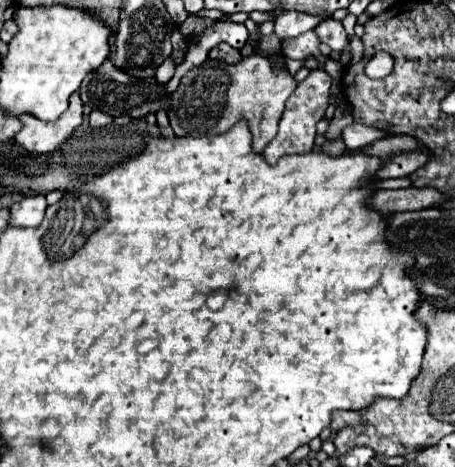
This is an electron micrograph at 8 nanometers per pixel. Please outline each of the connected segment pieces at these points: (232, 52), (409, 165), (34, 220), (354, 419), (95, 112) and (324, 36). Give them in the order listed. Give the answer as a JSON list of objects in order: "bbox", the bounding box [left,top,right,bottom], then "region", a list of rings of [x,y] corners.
[{"bbox":[209,42,243,64],"region":[[[225,42],[217,44],[215,48],[211,48],[209,58],[211,58],[211,60],[221,60],[221,62],[227,62],[227,64],[235,64],[235,62],[241,62],[241,60],[243,60],[241,52],[235,50],[235,48],[231,48],[231,46],[225,44]]]},{"bbox":[357,136,427,180],"region":[[[405,136],[381,138],[363,148],[357,148],[357,152],[371,154],[383,162],[375,174],[377,180],[403,178],[427,162],[427,152],[413,138]]]},{"bbox":[9,196,47,226],"region":[[[31,196],[31,198],[23,198],[21,202],[13,204],[9,208],[11,216],[9,216],[9,226],[39,226],[43,216],[45,216],[47,204],[45,204],[45,196]]]},{"bbox":[331,411,361,432],"region":[[[335,411],[331,420],[331,430],[337,432],[347,426],[357,426],[361,423],[361,414],[357,411]]]},{"bbox":[89,108,113,129],"region":[[[94,108],[89,116],[89,124],[92,129],[105,127],[113,122],[113,117],[105,115],[99,108]]]},{"bbox":[315,18,347,52],"region":[[[327,18],[323,20],[321,24],[315,26],[315,34],[321,42],[325,42],[331,50],[337,50],[337,52],[343,52],[343,48],[347,46],[347,34],[341,26],[341,22],[333,20],[333,18]]]}]

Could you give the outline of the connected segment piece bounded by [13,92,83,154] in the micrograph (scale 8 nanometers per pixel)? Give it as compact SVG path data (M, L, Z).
M79 92L71 94L69 108L55 122L39 122L37 118L23 116L23 128L15 134L13 144L17 144L27 154L51 154L55 152L83 122L83 102Z

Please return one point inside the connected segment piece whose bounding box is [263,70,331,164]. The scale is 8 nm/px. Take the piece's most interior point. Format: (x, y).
(296, 131)

